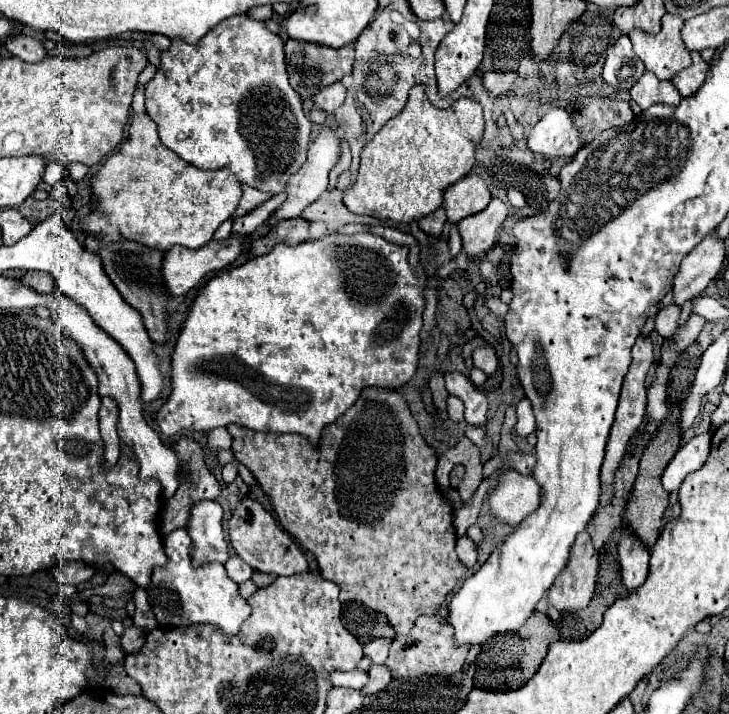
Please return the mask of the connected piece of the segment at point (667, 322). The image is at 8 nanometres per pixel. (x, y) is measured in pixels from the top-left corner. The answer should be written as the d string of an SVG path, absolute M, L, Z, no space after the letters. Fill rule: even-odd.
M668 305L666 309L658 311L656 331L658 331L664 339L668 339L668 337L678 329L678 319L680 319L680 307Z

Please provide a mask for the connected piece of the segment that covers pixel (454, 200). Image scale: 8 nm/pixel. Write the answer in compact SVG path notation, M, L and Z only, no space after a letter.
M470 173L462 177L444 191L444 209L448 221L458 223L460 219L482 211L490 203L490 197L492 195L486 183L478 175Z

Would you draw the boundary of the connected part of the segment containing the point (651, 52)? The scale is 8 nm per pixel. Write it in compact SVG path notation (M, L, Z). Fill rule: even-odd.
M666 13L662 17L660 33L650 35L638 29L632 29L632 33L628 33L634 45L634 53L642 59L646 69L660 79L670 79L690 65L690 53L684 49L680 37L682 25L682 17Z

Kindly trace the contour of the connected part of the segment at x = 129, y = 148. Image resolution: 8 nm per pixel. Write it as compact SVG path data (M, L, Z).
M136 113L132 117L130 135L120 145L120 151L110 155L102 163L96 177L92 177L92 193L98 197L98 205L88 217L84 217L84 231L98 235L102 241L116 241L122 235L124 239L138 241L146 247L168 251L174 245L184 245L190 249L204 247L214 237L220 223L230 219L236 211L242 197L242 185L228 169L204 171L192 163L186 163L182 157L162 145L156 123L148 117L148 113Z

